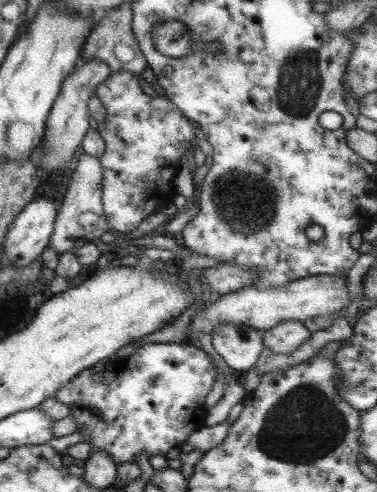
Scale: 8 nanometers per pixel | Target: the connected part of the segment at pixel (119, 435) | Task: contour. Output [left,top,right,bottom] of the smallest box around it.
[54,343,219,465]

